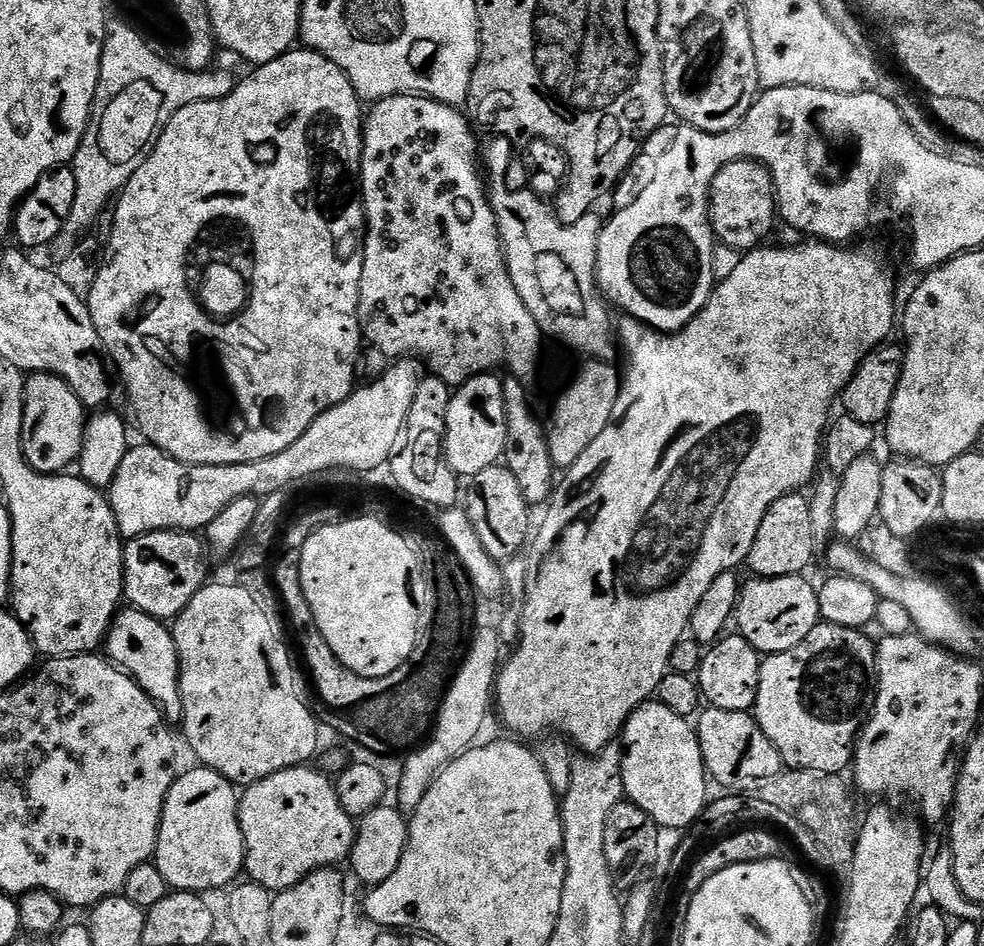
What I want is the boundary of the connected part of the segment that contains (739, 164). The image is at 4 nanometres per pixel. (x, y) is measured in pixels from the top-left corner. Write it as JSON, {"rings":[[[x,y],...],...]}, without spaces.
{"rings":[[[735,160],[718,174],[708,195],[708,224],[719,243],[730,246],[742,254],[761,247],[764,240],[778,224],[776,207],[776,187],[772,173],[763,164],[754,160]]]}

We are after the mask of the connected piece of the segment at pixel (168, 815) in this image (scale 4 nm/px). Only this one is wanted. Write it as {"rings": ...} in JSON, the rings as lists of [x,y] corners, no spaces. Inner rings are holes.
{"rings":[[[195,766],[188,773],[177,775],[170,794],[164,803],[162,822],[158,830],[154,862],[162,870],[169,889],[177,892],[203,894],[228,888],[241,879],[244,872],[244,835],[240,825],[240,796],[237,785],[230,783],[213,768]]]}

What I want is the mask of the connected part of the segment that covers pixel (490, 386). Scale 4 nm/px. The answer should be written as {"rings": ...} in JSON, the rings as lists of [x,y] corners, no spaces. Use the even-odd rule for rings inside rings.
{"rings":[[[488,374],[475,376],[459,385],[452,393],[448,407],[448,433],[444,450],[448,465],[460,478],[482,474],[490,466],[501,463],[508,446],[508,418],[504,411],[504,385]]]}

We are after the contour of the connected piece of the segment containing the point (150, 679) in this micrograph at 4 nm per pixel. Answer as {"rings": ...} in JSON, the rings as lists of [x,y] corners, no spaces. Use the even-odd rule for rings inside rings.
{"rings":[[[131,606],[116,613],[106,641],[107,659],[129,672],[150,694],[165,717],[172,722],[184,719],[184,703],[180,697],[180,655],[165,621],[155,620],[150,614]]]}

